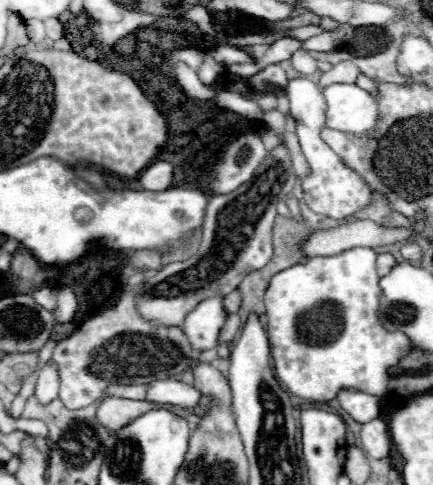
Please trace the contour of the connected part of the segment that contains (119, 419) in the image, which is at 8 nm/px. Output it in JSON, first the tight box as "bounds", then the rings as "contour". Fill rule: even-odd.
{"bounds":[98,398,172,432],"contour":[[[104,398],[102,404],[98,406],[98,422],[108,428],[110,432],[116,432],[124,426],[128,426],[132,420],[136,420],[138,416],[142,416],[144,412],[150,412],[150,410],[158,410],[158,408],[166,408],[166,410],[172,410],[170,406],[160,406],[156,402],[140,402],[140,400],[124,400],[124,398]]]}

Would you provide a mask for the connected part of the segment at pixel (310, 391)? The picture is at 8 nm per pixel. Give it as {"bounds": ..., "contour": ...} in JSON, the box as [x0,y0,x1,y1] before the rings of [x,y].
{"bounds":[266,248,408,402],"contour":[[[350,248],[336,256],[314,256],[300,264],[294,264],[278,272],[266,290],[266,314],[268,314],[268,338],[274,358],[276,378],[294,396],[308,402],[328,402],[344,388],[356,388],[360,392],[374,392],[374,396],[386,396],[388,368],[396,366],[400,358],[408,354],[408,338],[404,334],[388,332],[378,322],[378,298],[380,276],[376,274],[376,252],[372,248]]]}

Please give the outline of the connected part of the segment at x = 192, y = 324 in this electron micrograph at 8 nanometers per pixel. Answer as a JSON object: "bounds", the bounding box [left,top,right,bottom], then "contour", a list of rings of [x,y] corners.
{"bounds":[180,298,226,350],"contour":[[[208,298],[188,314],[188,318],[180,328],[186,332],[192,348],[208,350],[218,346],[218,332],[224,320],[226,320],[226,312],[222,308],[222,300]]]}

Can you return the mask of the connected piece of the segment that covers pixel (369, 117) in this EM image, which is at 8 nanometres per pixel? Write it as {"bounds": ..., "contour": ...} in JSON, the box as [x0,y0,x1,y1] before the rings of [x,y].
{"bounds":[324,84,380,136],"contour":[[[332,84],[324,88],[328,104],[328,128],[354,136],[368,136],[380,116],[374,96],[356,84]]]}

